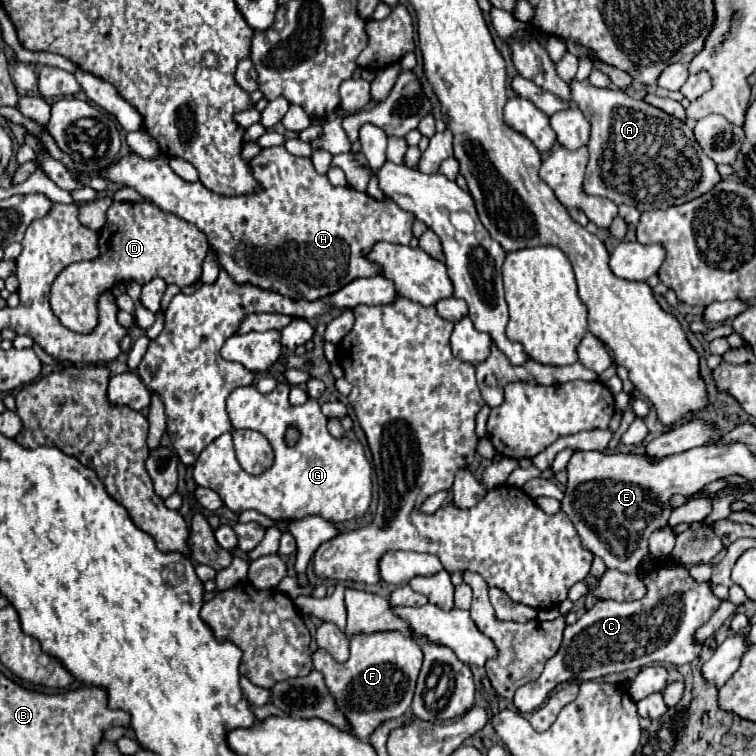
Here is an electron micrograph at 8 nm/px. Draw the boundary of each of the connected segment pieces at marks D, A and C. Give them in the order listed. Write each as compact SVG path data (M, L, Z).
M114 202L108 210L108 224L100 230L100 256L64 268L52 284L50 306L66 328L82 334L92 332L98 322L96 298L100 292L128 280L146 284L156 276L164 278L166 284L190 286L200 280L206 252L204 232L176 214L164 212L152 202Z
M572 80L570 88L572 88L572 98L576 106L592 124L590 142L588 142L590 162L584 178L584 190L588 194L606 196L616 204L636 206L640 212L646 212L646 210L668 208L668 206L694 200L710 192L720 182L716 164L700 150L700 144L696 142L686 122L672 118L670 114L646 104L644 100L634 100L622 90L608 90L608 88L600 90L590 86L588 82L578 82L578 80Z
M658 562L652 570L642 570L642 566L638 566L636 572L646 586L646 596L632 602L598 600L574 624L566 626L562 646L556 656L546 662L540 678L516 690L514 706L522 714L536 710L548 694L566 680L594 680L610 672L648 666L648 662L680 666L700 656L702 642L696 642L694 634L704 622L708 622L722 602L712 592L712 582L696 582L688 568L678 562Z

